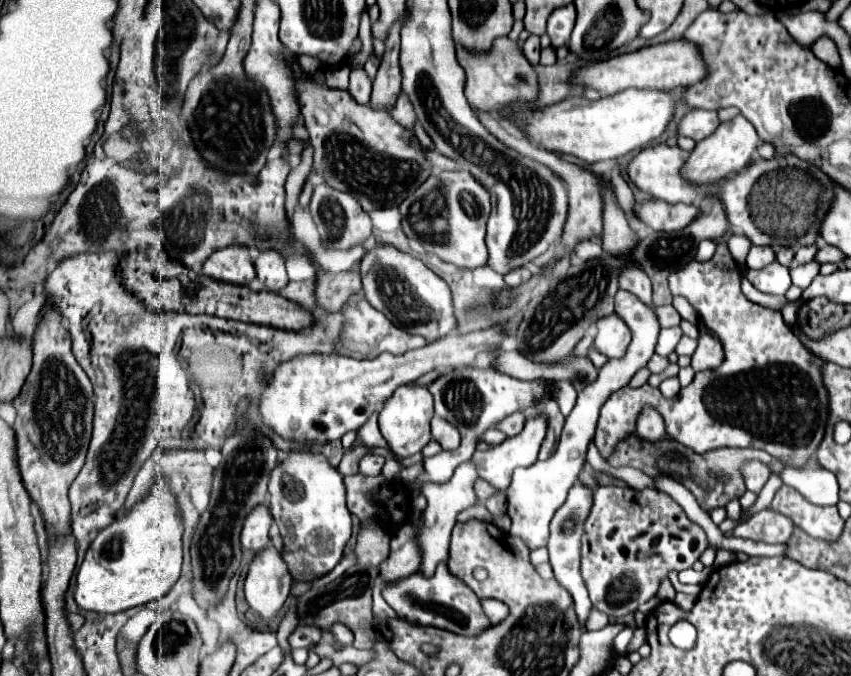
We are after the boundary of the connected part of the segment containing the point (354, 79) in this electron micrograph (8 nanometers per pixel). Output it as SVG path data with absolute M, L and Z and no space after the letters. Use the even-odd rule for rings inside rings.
M353 66L351 68L351 82L349 82L349 92L359 104L369 104L371 96L371 80L365 72L363 66Z

